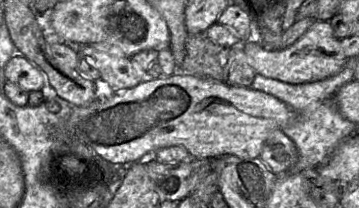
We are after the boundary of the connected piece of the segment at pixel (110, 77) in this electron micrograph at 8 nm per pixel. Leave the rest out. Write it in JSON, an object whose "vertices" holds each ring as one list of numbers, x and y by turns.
{"vertices":[[93,46,75,47,81,57,90,59,103,79,114,92,136,87,141,83,140,72,135,69,130,58,118,57]]}

